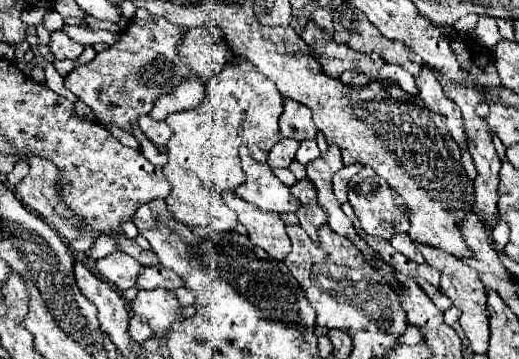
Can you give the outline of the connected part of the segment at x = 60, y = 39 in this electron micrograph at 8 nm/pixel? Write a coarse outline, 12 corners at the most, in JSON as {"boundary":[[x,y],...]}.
{"boundary":[[65,31],[51,33],[57,59],[77,59],[85,47]]}

